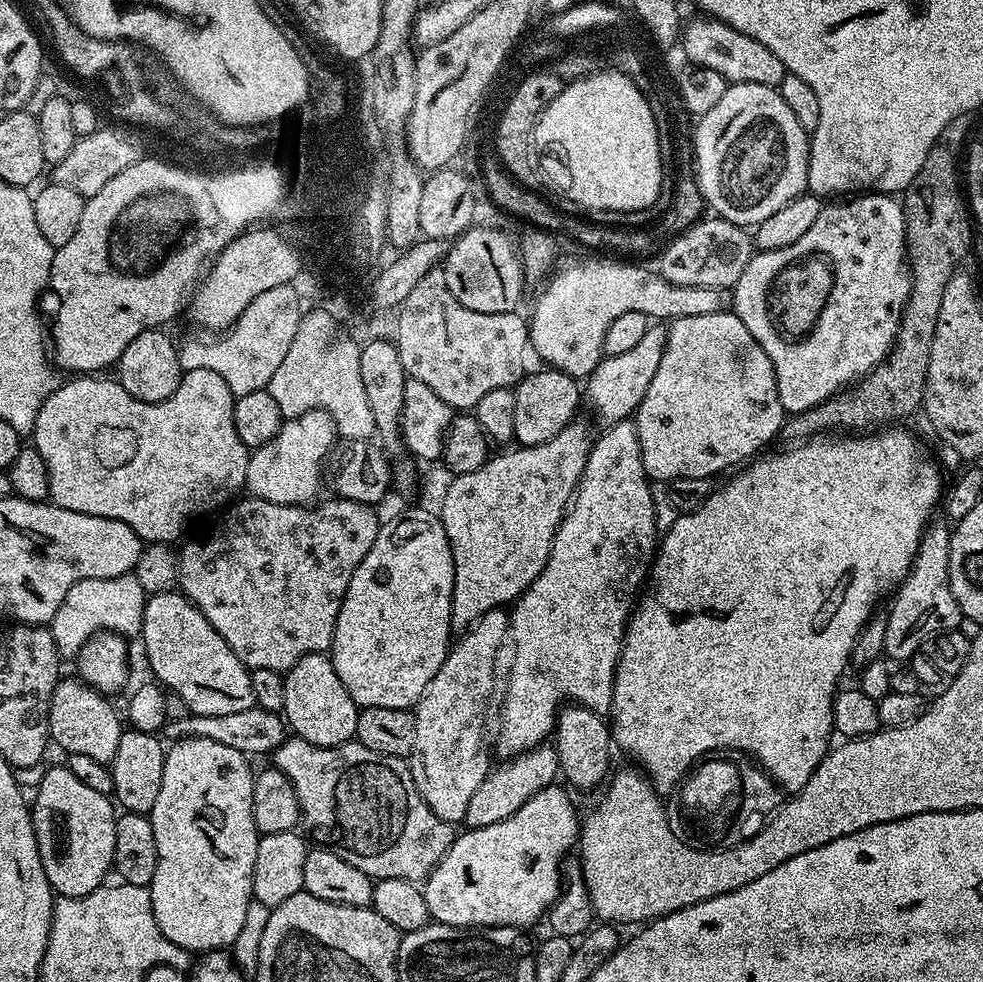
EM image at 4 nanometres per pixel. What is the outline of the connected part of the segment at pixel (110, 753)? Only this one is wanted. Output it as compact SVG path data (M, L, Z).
M79 678L61 679L56 685L50 710L48 711L48 735L51 743L64 748L65 753L77 752L94 758L94 762L111 765L114 754L118 750L120 733L122 731L122 716L112 709L107 695L101 694L95 688L88 687Z

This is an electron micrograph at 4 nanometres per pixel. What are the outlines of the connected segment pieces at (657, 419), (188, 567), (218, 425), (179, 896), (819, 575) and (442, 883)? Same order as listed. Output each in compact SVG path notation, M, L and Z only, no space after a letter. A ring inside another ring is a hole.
M732 310L718 314L694 314L690 318L678 318L667 325L666 331L668 337L662 350L662 362L658 362L658 370L654 373L654 379L650 381L650 390L646 390L646 398L642 398L642 402L636 407L634 413L636 433L642 450L642 466L649 481L667 482L674 478L712 478L715 477L715 472L724 472L732 467L735 469L751 461L757 453L769 447L767 444L772 439L775 441L779 437L780 427L786 419L784 407L778 398L778 382L774 374L774 366L770 358L766 358L766 350L758 346L754 334L750 334L750 330L742 326L742 318L738 318Z
M255 498L247 499L237 499L223 513L225 516L209 532L194 537L184 549L179 549L180 582L178 588L206 618L206 622L210 622L210 626L214 626L214 630L218 630L218 634L222 634L226 646L230 646L230 650L234 650L234 654L238 654L238 658L247 668L250 670L253 668L274 670L283 674L290 671L294 664L306 654L327 653L331 649L334 626L338 622L338 610L342 606L342 598L346 598L346 586L350 586L350 578L354 578L354 570L358 570L358 562L362 562L362 558L366 558L366 554L370 554L370 546L374 546L374 538L378 538L378 530L382 520L381 517L378 518L372 513L375 512L373 505L353 500L331 498L332 500L326 501L325 504L301 506L266 502Z
M214 370L184 372L178 382L178 390L174 390L174 394L170 394L170 398L166 398L162 402L142 402L131 396L115 379L100 379L104 378L96 374L80 374L75 378L68 378L65 384L63 381L56 391L46 398L42 410L38 410L38 418L32 427L30 439L38 450L38 454L42 454L48 467L48 477L50 478L48 495L51 503L57 504L59 508L74 510L78 514L90 514L91 516L114 518L118 522L126 522L126 526L130 526L130 530L134 530L134 534L138 534L141 541L144 542L176 542L176 539L183 534L184 527L191 520L196 520L199 516L214 511L215 508L221 507L220 509L223 509L237 495L235 492L239 488L245 487L244 479L246 478L250 449L240 441L238 430L234 426L236 400L230 386L226 386L224 379L220 375L214 374Z
M185 737L177 740L164 753L164 769L162 770L162 790L158 790L158 798L154 802L150 819L154 826L154 842L158 846L158 866L154 870L154 878L150 885L154 922L158 922L158 930L174 942L174 946L184 948L189 954L203 954L231 949L231 944L241 939L244 934L244 923L253 903L252 879L254 878L254 858L258 858L258 842L261 833L256 830L254 822L254 768L251 768L249 757L231 746L211 741L204 737Z
M888 426L871 434L837 436L840 436L837 440L813 438L785 447L785 452L769 451L767 454L757 455L751 463L735 473L737 476L733 480L726 481L721 488L719 485L709 494L706 502L698 506L698 510L680 514L659 541L650 565L648 593L646 588L624 629L624 645L620 651L620 660L616 663L610 731L615 747L619 751L621 748L630 759L637 760L632 762L643 769L652 781L652 787L661 794L671 793L671 788L676 783L677 787L689 775L693 765L705 754L715 753L712 752L715 748L737 748L740 752L749 752L753 756L749 757L771 776L777 786L785 793L795 794L830 751L828 739L834 736L832 699L837 694L844 667L849 667L852 647L864 624L881 603L879 600L899 588L912 569L920 540L933 519L932 511L938 508L942 500L940 472L936 469L935 462L927 460L920 453L915 438L910 433L903 432L900 426Z
M549 786L538 790L538 794L534 794L534 798L530 798L530 802L526 802L518 810L514 810L514 814L510 814L510 818L502 818L502 822L494 822L494 826L482 826L481 828L470 828L461 831L457 835L456 840L450 846L450 850L446 850L446 854L438 862L438 866L428 875L428 879L423 881L424 897L426 898L426 906L428 907L428 915L435 923L445 924L446 926L454 926L455 928L519 928L527 929L527 924L532 924L535 920L543 921L548 915L548 909L552 907L554 901L560 896L562 887L562 868L560 872L560 863L564 860L564 855L568 851L575 849L578 844L580 835L581 817L576 817L576 804L568 797L569 789L556 788L557 786Z

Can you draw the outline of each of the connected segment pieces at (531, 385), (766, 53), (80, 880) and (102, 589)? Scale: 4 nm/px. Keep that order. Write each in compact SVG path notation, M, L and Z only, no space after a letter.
M545 367L544 372L529 371L524 379L516 385L514 391L514 440L517 445L527 446L541 444L543 440L554 438L565 426L573 423L576 407L582 404L582 388L578 385L577 377L559 372L557 368Z
M711 18L692 20L682 28L682 56L689 64L706 66L717 74L722 74L729 84L757 84L767 88L779 89L785 76L782 62L762 42L754 42L750 34L742 34L742 30L734 30L728 24Z
M66 766L52 769L49 767L42 782L34 789L33 796L36 797L31 797L30 800L32 825L38 842L38 854L42 858L42 870L46 870L46 878L53 893L57 897L78 898L101 887L109 879L108 872L110 876L114 868L114 830L118 812L113 801L98 794L98 790L90 790L90 786L86 786L86 782L79 780Z
M134 574L118 578L86 578L70 586L70 594L66 594L62 606L58 606L58 614L54 614L50 625L56 649L61 657L72 658L98 632L116 632L125 638L139 637L145 599L146 593L142 586L138 586L138 578Z

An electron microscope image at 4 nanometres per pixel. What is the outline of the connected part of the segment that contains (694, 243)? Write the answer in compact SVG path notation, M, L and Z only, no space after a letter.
M719 218L701 219L687 228L681 236L674 237L659 253L658 274L674 286L714 286L733 289L746 270L748 259L754 254L754 240L739 224Z

